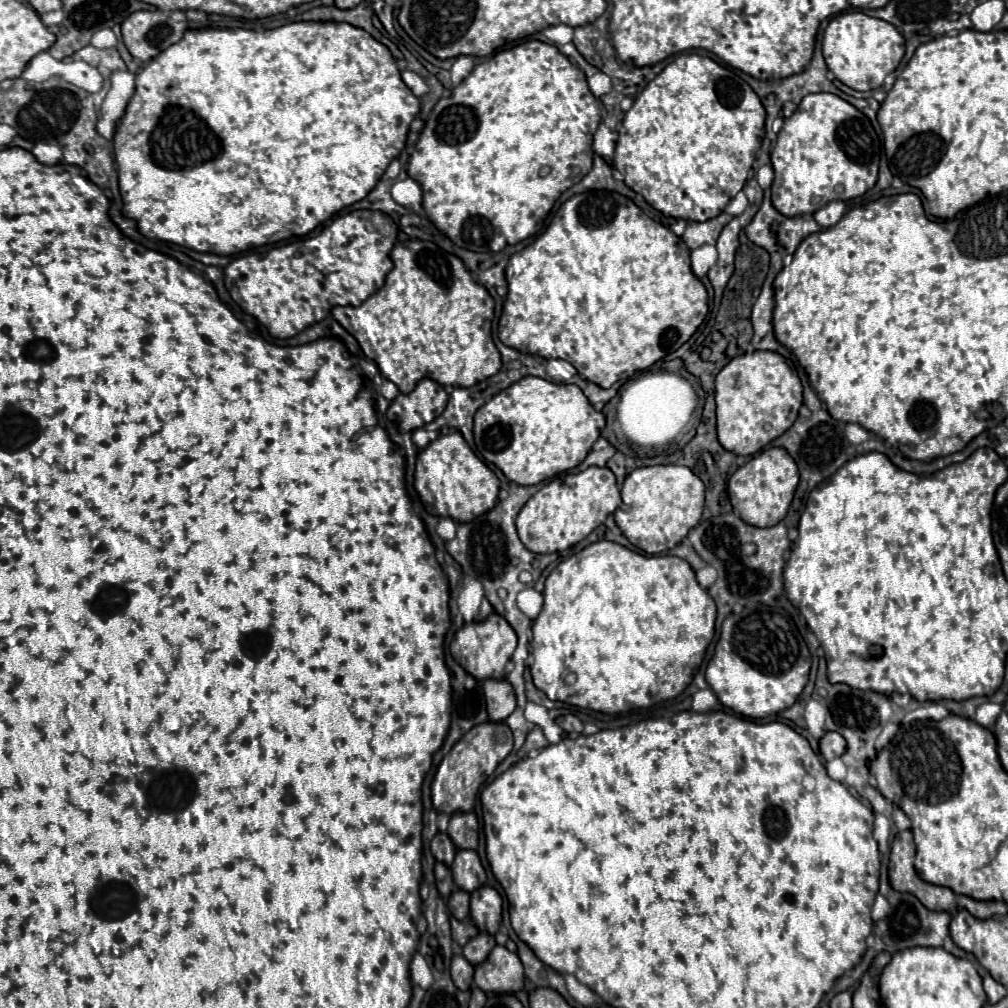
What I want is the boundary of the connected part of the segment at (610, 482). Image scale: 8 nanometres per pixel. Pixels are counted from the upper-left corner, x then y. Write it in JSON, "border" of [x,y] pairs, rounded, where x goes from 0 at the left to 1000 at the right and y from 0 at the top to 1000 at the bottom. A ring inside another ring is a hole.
{"border":[[[584,462],[572,470],[555,470],[529,490],[513,510],[513,528],[523,546],[531,550],[547,550],[563,546],[582,534],[594,520],[600,518],[616,502],[614,482],[604,464]]]}

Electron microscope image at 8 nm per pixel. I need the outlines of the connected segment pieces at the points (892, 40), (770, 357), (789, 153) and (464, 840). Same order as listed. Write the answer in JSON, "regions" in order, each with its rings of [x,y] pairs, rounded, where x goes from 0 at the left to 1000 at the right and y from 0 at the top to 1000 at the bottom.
{"regions":[[[[836,12],[822,20],[816,32],[816,56],[820,67],[838,85],[846,89],[868,89],[876,83],[878,75],[884,73],[898,54],[898,40],[886,24],[864,18],[858,12]]],[[[749,347],[729,353],[709,375],[711,397],[711,433],[719,446],[745,452],[757,446],[789,419],[797,401],[797,383],[793,373],[771,349]]],[[[822,91],[801,93],[791,105],[791,109],[783,117],[779,117],[779,123],[771,133],[771,141],[765,151],[765,163],[769,169],[765,198],[769,206],[779,214],[797,214],[811,210],[813,206],[826,198],[852,196],[870,181],[872,155],[874,155],[872,135],[856,111],[852,111],[848,105],[844,105],[830,93]]],[[[451,806],[445,813],[443,827],[451,833],[453,841],[473,841],[475,815],[471,806]]]]}

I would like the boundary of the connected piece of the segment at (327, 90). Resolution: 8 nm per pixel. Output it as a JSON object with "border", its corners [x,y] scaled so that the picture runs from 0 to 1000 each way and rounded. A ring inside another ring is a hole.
{"border":[[[289,22],[259,32],[245,28],[186,30],[176,44],[158,52],[140,71],[134,73],[134,93],[126,101],[124,113],[116,121],[112,151],[118,171],[122,214],[132,216],[136,220],[136,228],[146,236],[219,254],[241,252],[263,242],[305,234],[330,212],[348,204],[350,200],[356,200],[372,187],[386,161],[400,149],[406,123],[414,113],[416,97],[398,79],[398,71],[386,48],[374,42],[360,28],[352,28],[344,22]]]}

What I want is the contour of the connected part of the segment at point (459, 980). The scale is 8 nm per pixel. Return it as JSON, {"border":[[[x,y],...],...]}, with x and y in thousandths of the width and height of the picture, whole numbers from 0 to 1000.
{"border":[[[449,948],[447,952],[447,970],[455,982],[465,982],[469,976],[469,956],[465,956],[459,948]]]}

